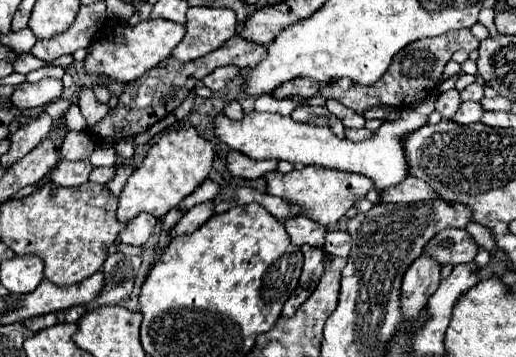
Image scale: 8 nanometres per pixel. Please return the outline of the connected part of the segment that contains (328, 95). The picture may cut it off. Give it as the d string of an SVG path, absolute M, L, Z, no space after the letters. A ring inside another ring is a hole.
M461 29L457 33L443 33L441 37L431 37L431 39L421 39L415 41L413 45L407 45L405 49L401 49L401 53L397 53L397 57L393 57L389 69L383 73L381 81L375 81L373 85L357 85L353 81L349 81L347 77L333 81L329 85L325 85L321 89L321 95L325 99L337 99L339 103L343 103L345 107L363 113L365 109L373 107L373 105L389 105L389 107L397 107L397 109L405 109L409 107L409 103L421 101L423 97L427 97L437 79L443 73L443 67L451 61L451 55L459 49L465 51L473 51L477 49L479 41L471 35L469 29Z

